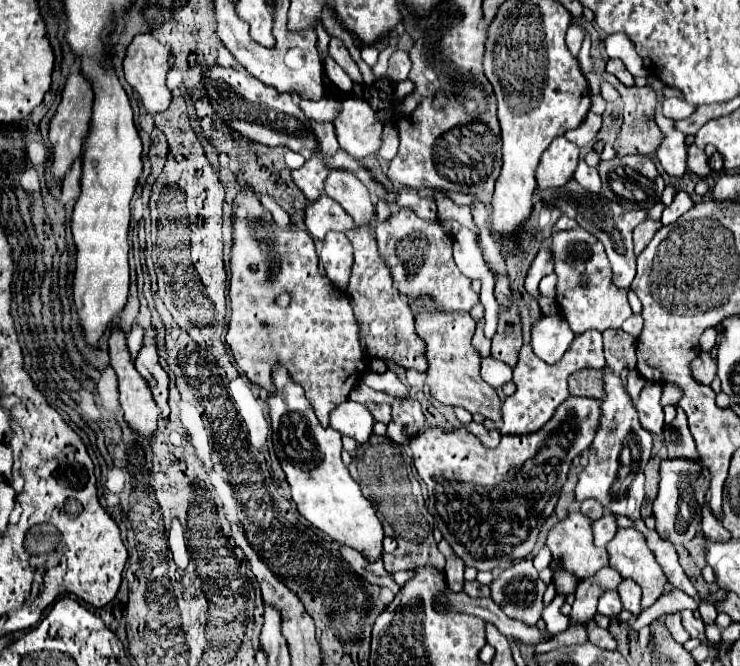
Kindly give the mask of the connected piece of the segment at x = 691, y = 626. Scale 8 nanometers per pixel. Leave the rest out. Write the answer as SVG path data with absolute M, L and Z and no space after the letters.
M679 610L679 614L681 614L683 628L685 628L691 636L701 638L701 642L703 642L703 644L709 644L709 642L707 642L707 638L705 638L705 626L703 626L703 622L701 622L701 620L697 620L697 618L693 616L693 612L691 612L691 610Z

